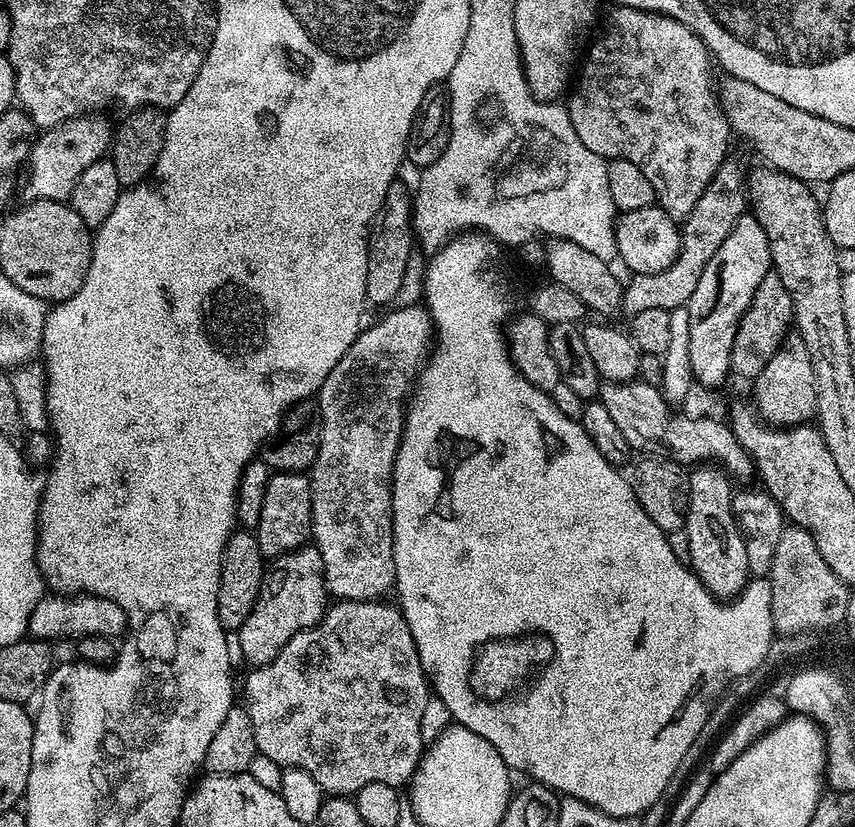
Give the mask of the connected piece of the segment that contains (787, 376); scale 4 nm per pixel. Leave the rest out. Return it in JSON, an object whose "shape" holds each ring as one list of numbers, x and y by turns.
{"shape":[[790,334,784,340,778,354,774,354,770,362,766,364,764,370,754,378,756,384,756,400,754,407,760,414,760,419,765,424,773,425,777,428,794,428,797,424,808,424,816,415,816,382,814,374,813,360,810,358,806,344,802,342,799,334]]}

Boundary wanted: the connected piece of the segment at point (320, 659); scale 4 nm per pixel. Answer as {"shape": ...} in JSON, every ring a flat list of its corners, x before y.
{"shape":[[336,600,324,613,324,617,312,628,302,630,282,646,278,658,268,664,251,669,252,672,244,680,243,708,250,714,250,722,254,726,254,742,259,755,274,758,283,769,297,768,310,774,324,794,351,797,362,786,370,782,386,782,386,786,399,789,407,785,416,772,420,758,426,751,426,742,422,738,422,710,426,710,426,702,430,698,428,677,422,670,422,662,418,658,418,650,414,646,414,638,403,612,395,603,384,604,380,600]]}

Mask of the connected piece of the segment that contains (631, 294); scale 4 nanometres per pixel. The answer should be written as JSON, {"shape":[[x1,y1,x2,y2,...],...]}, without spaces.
{"shape":[[725,159,720,169,714,174,712,181,706,186,702,198,698,198,694,210,690,210,688,217,683,220,680,253,674,263,664,272,648,272,645,276,633,275,632,281,627,281,622,305,625,317,631,318,642,314,642,310,671,312,673,308,682,308,687,305,690,294,694,294,694,289,698,287,698,278,702,278,702,270,706,270,706,262,710,262,710,258,714,258,714,254,718,254,718,246,722,246,722,242,726,242,726,238,734,230,738,218,745,215,746,212,746,171,744,172,743,166,738,161,732,159]]}

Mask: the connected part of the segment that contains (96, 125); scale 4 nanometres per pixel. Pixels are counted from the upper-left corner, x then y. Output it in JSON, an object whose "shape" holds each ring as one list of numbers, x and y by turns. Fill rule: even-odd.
{"shape":[[81,114,65,124,53,128,45,128,35,137,32,154,26,162,28,181,24,184,25,201,29,200,63,200,72,195,74,186,86,170,86,166,94,166,94,162,105,159,109,155,114,135,113,121,108,121,100,114]]}

